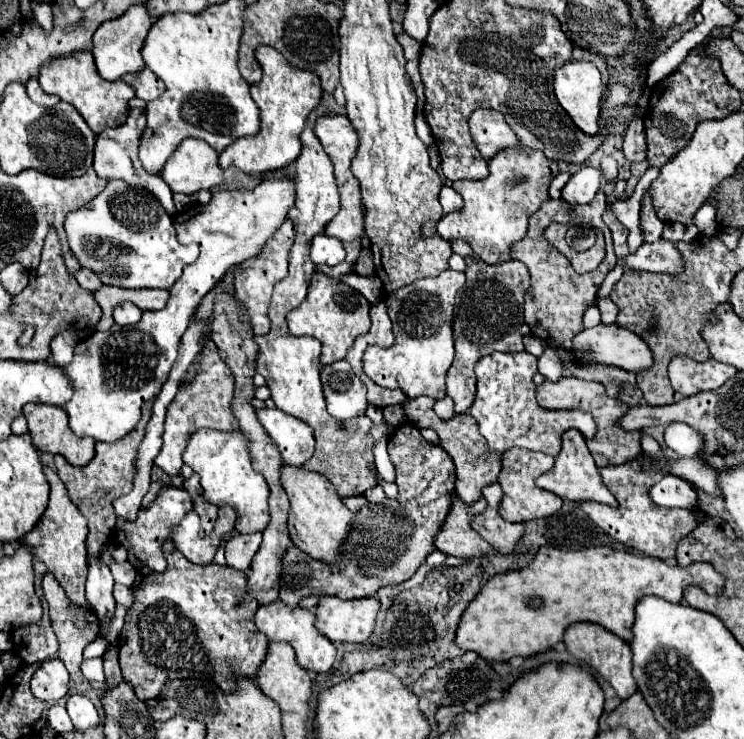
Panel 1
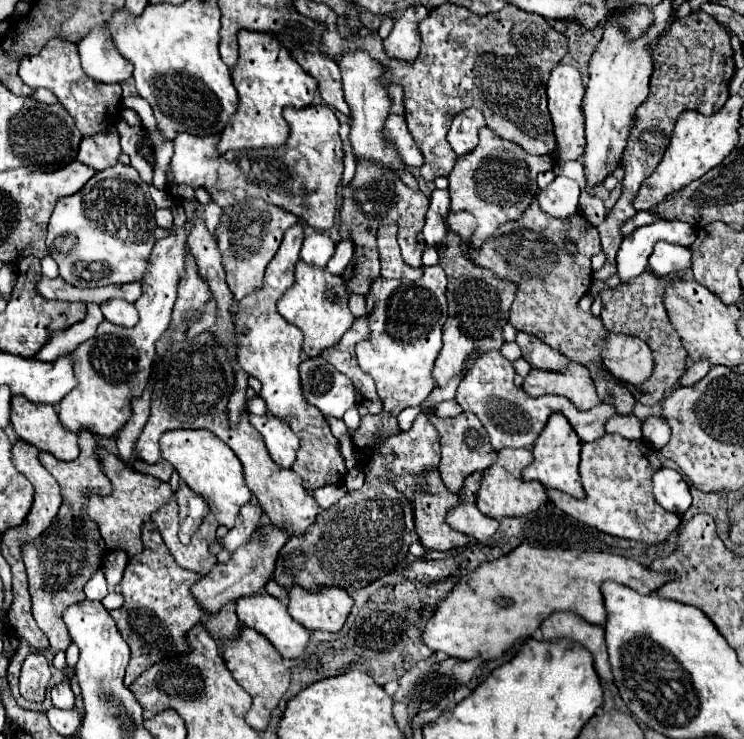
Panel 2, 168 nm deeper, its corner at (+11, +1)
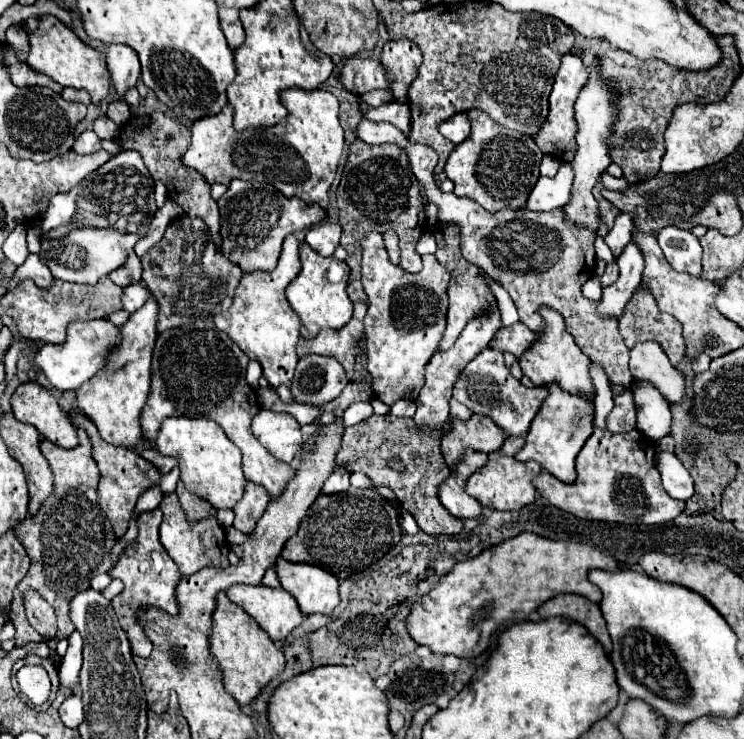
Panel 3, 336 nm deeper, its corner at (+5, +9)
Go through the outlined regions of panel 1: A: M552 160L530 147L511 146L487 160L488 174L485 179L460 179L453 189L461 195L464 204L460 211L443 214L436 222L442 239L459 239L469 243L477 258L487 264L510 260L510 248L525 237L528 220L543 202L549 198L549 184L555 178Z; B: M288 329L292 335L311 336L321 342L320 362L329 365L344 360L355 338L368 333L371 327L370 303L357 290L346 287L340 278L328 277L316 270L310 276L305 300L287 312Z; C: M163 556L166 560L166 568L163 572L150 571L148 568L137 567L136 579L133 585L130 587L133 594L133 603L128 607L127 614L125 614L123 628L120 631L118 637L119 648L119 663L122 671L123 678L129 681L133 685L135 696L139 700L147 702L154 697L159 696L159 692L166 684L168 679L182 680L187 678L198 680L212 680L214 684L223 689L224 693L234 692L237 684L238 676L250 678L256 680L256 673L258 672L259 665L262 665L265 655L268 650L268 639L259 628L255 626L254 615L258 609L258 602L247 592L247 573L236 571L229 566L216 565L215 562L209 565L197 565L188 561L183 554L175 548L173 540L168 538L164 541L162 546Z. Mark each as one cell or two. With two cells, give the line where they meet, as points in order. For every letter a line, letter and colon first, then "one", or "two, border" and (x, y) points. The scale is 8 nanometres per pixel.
A: one
B: one
C: one

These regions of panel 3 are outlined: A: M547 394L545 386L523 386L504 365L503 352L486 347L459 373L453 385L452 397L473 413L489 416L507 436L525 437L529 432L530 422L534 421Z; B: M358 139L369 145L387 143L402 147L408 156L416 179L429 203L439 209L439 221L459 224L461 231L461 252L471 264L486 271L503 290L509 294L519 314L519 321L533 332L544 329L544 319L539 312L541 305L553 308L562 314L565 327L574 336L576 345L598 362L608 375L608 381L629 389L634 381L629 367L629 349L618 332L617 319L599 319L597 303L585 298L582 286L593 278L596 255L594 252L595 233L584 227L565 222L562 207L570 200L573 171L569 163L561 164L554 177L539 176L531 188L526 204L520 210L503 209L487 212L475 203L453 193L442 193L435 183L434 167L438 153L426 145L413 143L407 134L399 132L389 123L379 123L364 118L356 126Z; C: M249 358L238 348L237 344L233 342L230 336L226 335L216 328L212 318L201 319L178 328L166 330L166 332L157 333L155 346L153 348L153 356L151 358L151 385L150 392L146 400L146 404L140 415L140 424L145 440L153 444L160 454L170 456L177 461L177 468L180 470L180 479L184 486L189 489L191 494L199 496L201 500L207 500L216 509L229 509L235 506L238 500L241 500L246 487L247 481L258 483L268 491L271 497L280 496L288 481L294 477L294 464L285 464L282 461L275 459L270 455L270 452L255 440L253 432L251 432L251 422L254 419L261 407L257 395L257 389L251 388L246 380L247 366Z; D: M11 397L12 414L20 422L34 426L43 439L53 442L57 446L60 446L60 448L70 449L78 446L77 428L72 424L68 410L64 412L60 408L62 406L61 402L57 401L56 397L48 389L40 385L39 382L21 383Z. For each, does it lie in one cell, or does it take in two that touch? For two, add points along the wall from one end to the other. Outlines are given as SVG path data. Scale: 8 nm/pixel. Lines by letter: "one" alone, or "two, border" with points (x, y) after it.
A: one
B: two, border (522, 207), (527, 210), (560, 209)
C: two, border (152, 443), (159, 425), (169, 416), (210, 417), (240, 452), (246, 481)
D: one

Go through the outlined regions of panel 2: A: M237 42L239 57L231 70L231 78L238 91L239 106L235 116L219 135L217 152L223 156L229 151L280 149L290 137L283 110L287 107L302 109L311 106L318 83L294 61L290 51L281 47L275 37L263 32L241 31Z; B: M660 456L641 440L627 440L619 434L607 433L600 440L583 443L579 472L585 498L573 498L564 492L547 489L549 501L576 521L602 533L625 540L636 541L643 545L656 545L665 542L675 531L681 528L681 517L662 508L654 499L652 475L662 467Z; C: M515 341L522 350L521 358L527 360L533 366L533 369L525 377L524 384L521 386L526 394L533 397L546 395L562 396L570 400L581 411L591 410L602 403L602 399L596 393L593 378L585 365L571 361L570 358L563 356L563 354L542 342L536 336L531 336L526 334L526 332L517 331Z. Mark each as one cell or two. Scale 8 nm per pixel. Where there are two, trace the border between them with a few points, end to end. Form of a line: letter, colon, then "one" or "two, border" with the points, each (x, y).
A: one
B: one
C: two, border (571, 361), (563, 371), (545, 371), (533, 368)

